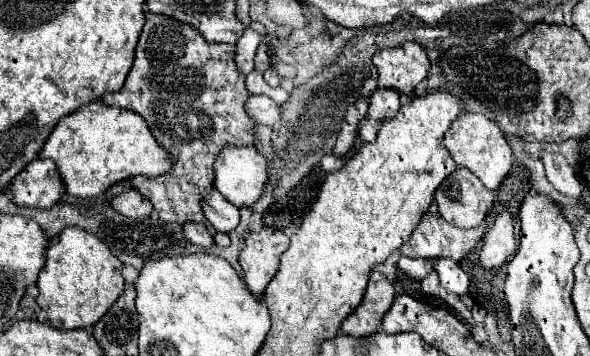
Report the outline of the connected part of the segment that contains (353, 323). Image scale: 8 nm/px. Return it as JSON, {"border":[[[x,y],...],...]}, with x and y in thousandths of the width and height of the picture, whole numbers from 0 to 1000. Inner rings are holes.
{"border":[[[634,758],[627,770],[614,848],[580,904],[580,933],[603,949],[634,938],[647,904],[647,888],[661,871],[664,848],[668,848],[668,803],[641,758]]]}

